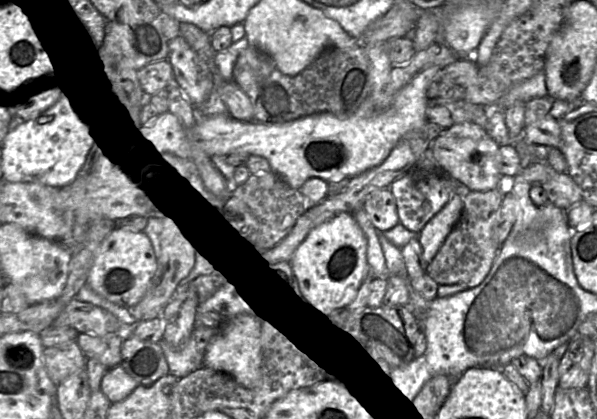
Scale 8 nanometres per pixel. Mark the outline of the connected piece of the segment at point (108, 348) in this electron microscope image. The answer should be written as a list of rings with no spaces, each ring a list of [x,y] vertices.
[[[79,333],[75,340],[87,359],[97,359],[107,368],[120,364],[123,341],[120,334],[98,336],[84,333]]]

